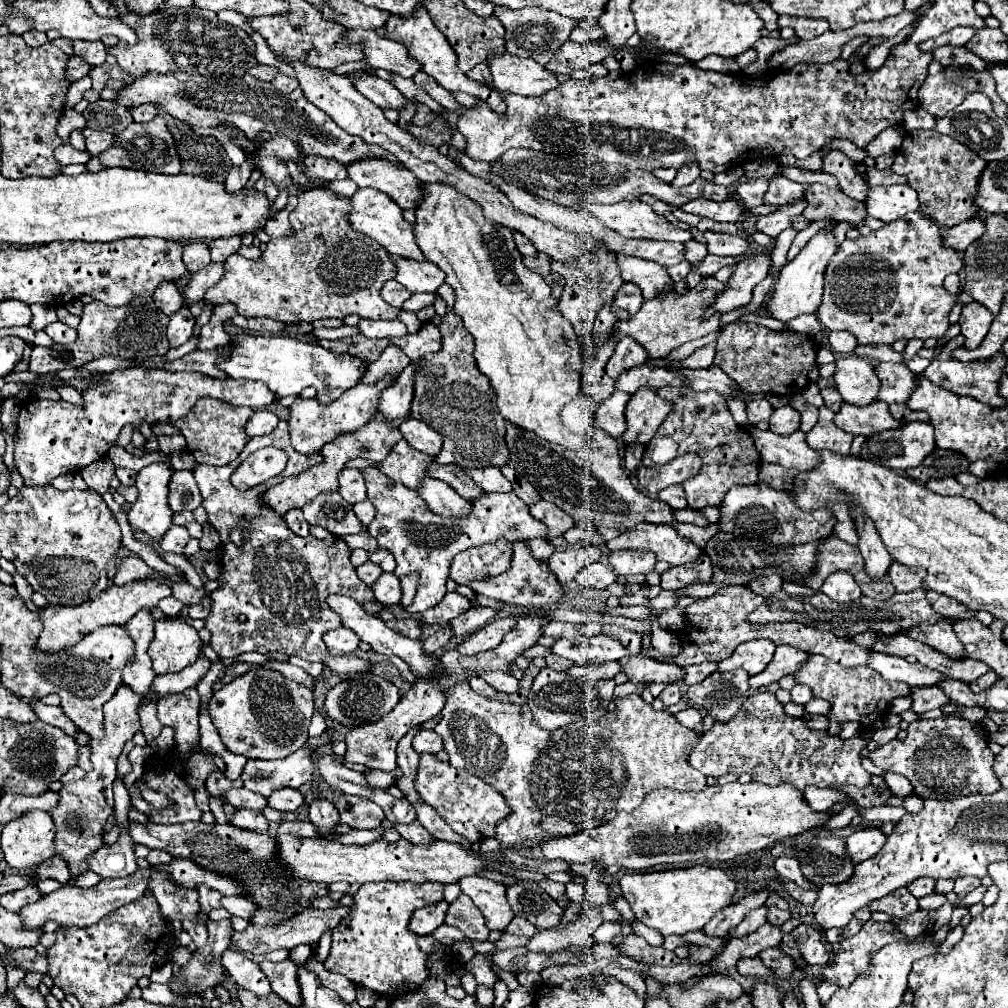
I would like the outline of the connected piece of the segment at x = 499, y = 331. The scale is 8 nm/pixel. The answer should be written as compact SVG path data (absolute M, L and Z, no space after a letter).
M443 183L425 185L425 195L415 209L415 217L413 233L417 245L425 259L445 273L445 283L455 289L455 313L463 319L463 325L475 339L473 357L477 361L477 369L489 377L491 387L497 393L499 413L517 427L537 433L541 439L559 443L573 451L581 449L585 437L565 429L559 419L559 411L565 403L579 395L583 351L573 327L559 315L557 301L551 297L551 287L541 275L523 265L523 255L515 245L513 229L487 221L487 217L483 217L483 209L479 209L475 201Z

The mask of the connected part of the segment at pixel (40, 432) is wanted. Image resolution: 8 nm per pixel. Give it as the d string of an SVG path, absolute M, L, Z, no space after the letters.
M127 367L101 373L101 377L95 377L81 395L85 397L85 405L71 405L67 401L51 399L27 399L21 405L15 431L15 463L25 479L25 485L47 485L59 475L77 473L107 455L125 425L141 429L141 423L147 423L149 427L157 423L175 423L183 419L191 405L195 405L201 397L213 397L251 409L259 409L275 401L267 385L261 381L221 381L203 373L145 367Z

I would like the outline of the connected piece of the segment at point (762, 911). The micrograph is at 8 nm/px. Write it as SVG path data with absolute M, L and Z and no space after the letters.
M759 907L759 909L755 909L755 911L747 913L747 917L745 917L727 937L729 937L729 939L731 939L731 937L745 937L747 933L753 933L757 927L763 925L763 921L767 921L765 917L767 917L767 907Z

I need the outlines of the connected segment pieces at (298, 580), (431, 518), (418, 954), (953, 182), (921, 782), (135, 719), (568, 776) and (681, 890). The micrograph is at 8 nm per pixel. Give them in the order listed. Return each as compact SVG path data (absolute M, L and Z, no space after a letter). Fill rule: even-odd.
M281 419L279 425L275 427L275 431L271 431L269 435L263 437L253 437L247 447L241 451L241 455L231 461L229 465L223 467L211 467L211 465L197 465L193 469L195 473L195 481L199 485L201 497L203 497L203 507L209 515L209 525L217 529L219 537L221 537L221 545L219 545L219 565L223 569L219 583L221 587L217 591L211 593L213 599L213 607L209 617L205 619L205 629L211 631L211 647L219 657L237 657L241 653L247 651L257 651L257 653L285 653L287 657L297 655L301 659L307 661L321 661L325 665L329 665L333 671L337 673L355 673L355 671L371 671L373 663L365 659L359 659L355 654L336 655L327 651L327 647L323 645L323 633L341 627L341 619L337 613L333 613L329 609L329 605L325 603L325 597L329 593L343 593L349 595L353 599L357 599L359 603L363 601L371 601L373 593L371 589L357 577L355 567L349 561L351 549L347 549L345 541L339 537L327 537L327 539L315 539L315 537L299 537L297 533L291 533L291 529L287 529L287 523L283 521L283 517L279 517L279 513L275 513L273 509L269 509L263 503L263 493L271 487L281 483L285 477L293 477L297 473L303 473L307 469L311 469L311 465L323 461L321 453L315 453L315 457L303 457L301 453L295 453L295 449L291 449L291 435L287 433L287 419ZM263 447L277 447L283 449L289 457L287 467L281 471L281 475L269 479L267 483L251 487L246 491L235 489L229 481L229 471L235 471L253 451L263 449ZM239 527L243 529L243 545L235 545L233 541L223 541L223 539L231 539L231 531Z
M367 467L367 469L363 469L361 471L363 473L363 479L367 481L367 499L375 505L375 509L377 509L377 513L375 513L375 519L371 521L371 525L369 525L369 535L373 537L373 539L377 539L377 543L379 543L379 547L385 547L387 551L391 551L393 553L393 557L395 557L395 563L397 563L397 567L395 567L395 575L397 577L405 577L405 575L409 575L409 573L419 573L421 575L421 583L419 583L419 591L417 591L417 595L415 595L415 599L413 599L413 603L411 603L411 609L407 609L407 611L413 611L413 613L423 613L425 609L429 609L429 607L433 607L433 605L437 605L443 597L445 597L445 593L447 593L447 579L449 579L449 567L451 567L451 561L453 561L453 557L457 555L457 553L461 553L461 551L465 551L465 549L469 549L469 547L477 547L477 545L483 545L483 543L491 543L491 541L495 541L495 539L499 539L499 537L505 537L505 539L509 539L509 541L517 541L517 539L535 539L535 537L547 537L547 529L543 529L543 523L541 521L535 521L533 517L531 517L531 513L529 513L529 507L511 491L511 493L483 493L483 497L479 497L479 501L471 501L471 513L467 515L467 517L459 517L459 519L445 519L445 517L441 517L441 515L435 515L433 511L429 510L427 507L427 503L415 493L415 490L407 489L405 485L399 485L399 483L395 483L395 481L391 481L389 477L385 477L383 473L379 473L375 467Z
M371 883L355 893L353 911L332 931L331 953L325 969L345 975L379 995L401 995L427 979L427 955L417 947L417 935L407 929L415 909L443 899L441 883Z
M931 129L909 131L903 137L903 145L897 149L893 171L907 177L907 185L911 185L919 195L919 211L939 225L953 227L961 221L967 221L979 213L979 207L971 201L975 193L977 179L985 167L985 161L961 145L959 141L941 135Z
M943 715L941 719L919 719L909 723L905 739L893 739L869 751L869 759L891 773L911 781L915 793L923 799L951 799L963 793L995 793L1001 789L991 763L995 755L989 749L987 733L961 715Z
M121 685L117 693L103 705L105 715L105 737L103 739L89 739L87 749L91 751L91 763L93 769L85 775L81 781L65 783L59 793L59 805L49 813L55 821L55 855L63 857L69 865L71 875L81 875L87 871L87 857L95 853L95 849L101 849L103 843L103 827L113 813L113 781L117 777L117 757L121 755L125 743L141 729L139 715L137 715L137 703L139 695L135 695L131 689Z
M441 677L441 685L445 687L447 703L441 711L441 721L435 725L435 733L443 739L449 763L501 791L511 809L511 813L497 825L495 837L501 841L501 847L519 847L525 839L571 835L581 829L603 825L619 811L639 807L643 795L657 787L701 791L707 785L705 775L685 759L685 749L697 739L695 731L679 725L671 713L655 711L641 699L641 693L649 683L642 682L636 693L619 697L615 713L607 713L607 717L601 717L599 721L575 723L557 731L537 727L527 705L503 705L499 701L485 699L471 691L467 681L453 683L447 677Z
M709 865L623 875L619 887L635 917L663 935L683 935L703 929L719 909L731 903L735 893L735 881L729 879L723 869Z

